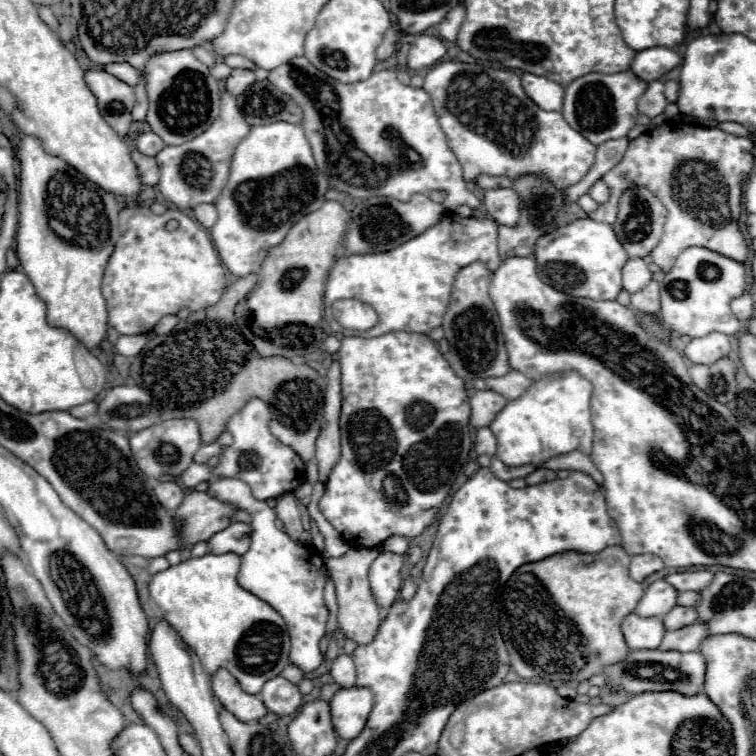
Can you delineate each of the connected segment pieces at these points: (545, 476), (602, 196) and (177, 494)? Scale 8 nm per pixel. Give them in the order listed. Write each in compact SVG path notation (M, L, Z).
M537 469L537 471L533 471L531 475L527 475L525 481L527 481L527 485L539 485L539 483L549 481L549 479L553 479L553 477L555 477L553 471L549 471L549 469Z
M599 179L599 181L589 189L589 195L591 195L597 203L605 203L605 201L609 199L609 189L607 189L607 185Z
M161 481L155 485L155 495L159 499L159 503L167 509L167 511L175 511L179 507L179 503L183 501L185 493L177 483L171 481Z

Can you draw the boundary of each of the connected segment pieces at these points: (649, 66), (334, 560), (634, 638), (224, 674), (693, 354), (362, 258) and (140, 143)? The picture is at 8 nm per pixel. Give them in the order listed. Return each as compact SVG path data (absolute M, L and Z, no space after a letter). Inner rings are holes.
M651 47L639 51L631 61L631 71L643 81L655 81L669 73L673 67L681 63L681 57L667 47Z
M351 547L345 555L341 557L331 557L327 559L327 571L335 583L337 589L337 605L339 605L339 613L337 613L337 621L339 621L339 629L345 633L347 639L355 641L357 645L367 645L375 639L383 611L375 605L373 593L369 589L367 583L367 571L369 565L373 563L373 559L379 555L377 549L365 549L365 547Z
M629 613L623 619L623 635L629 649L657 649L665 635L665 625L657 617L639 617Z
M219 669L211 677L211 685L213 685L215 697L237 719L241 719L241 721L259 721L261 717L267 715L267 707L265 707L265 703L261 703L261 697L245 693L241 689L241 685L237 683L237 679L229 671Z
M709 333L705 337L693 339L687 347L685 347L685 355L691 363L715 363L717 359L727 357L731 351L729 347L729 335L721 335L721 333Z
M447 211L439 219L439 223L429 227L425 233L391 251L339 257L327 277L329 291L325 287L325 307L331 329L343 335L357 337L379 337L389 331L429 333L431 329L441 325L455 273L473 261L485 263L491 273L499 267L501 257L497 253L497 223L493 223L493 219L489 217L465 219L455 215L453 211ZM337 299L359 299L363 303L369 303L377 311L379 323L369 331L343 329L341 325L337 325L331 313L331 305Z
M141 133L137 137L137 149L143 153L143 155L157 155L161 149L165 147L163 139L153 135L153 133Z

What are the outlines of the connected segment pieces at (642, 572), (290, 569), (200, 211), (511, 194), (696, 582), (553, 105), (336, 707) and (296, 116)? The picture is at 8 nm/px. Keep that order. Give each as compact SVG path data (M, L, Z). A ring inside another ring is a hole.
M643 553L643 555L631 557L629 573L631 573L631 577L633 577L635 581L643 581L645 577L649 577L651 573L661 571L661 569L663 569L663 561L661 561L657 555Z
M213 479L209 481L207 493L251 515L251 523L249 523L251 545L249 551L241 557L241 571L237 575L237 581L243 589L251 591L253 595L269 603L285 619L291 637L289 661L297 665L303 673L315 671L323 663L319 641L325 635L325 623L329 619L329 609L323 599L327 577L323 573L321 555L293 541L287 533L277 529L275 513L265 501L259 501L251 495L247 483L239 479Z
M197 205L197 207L193 207L191 213L207 229L211 229L217 221L217 209L213 205Z
M489 189L483 203L499 225L515 225L519 221L519 197L513 189Z
M707 569L679 571L665 577L677 591L703 591L713 581L713 573Z
M533 73L521 75L521 85L525 93L545 111L561 111L563 103L563 87L547 77L539 77Z
M359 687L339 689L331 699L329 707L337 735L351 741L365 727L365 721L373 707L373 693L369 689Z
M269 81L253 83L243 95L237 97L237 103L249 125L267 125L275 121L301 125L301 107L297 107L289 95L281 93Z

